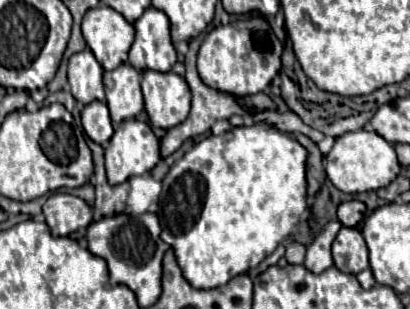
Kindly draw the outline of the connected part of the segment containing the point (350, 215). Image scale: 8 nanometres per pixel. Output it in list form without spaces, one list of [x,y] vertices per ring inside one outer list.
[[[346,201],[338,205],[338,221],[344,227],[356,227],[364,215],[364,203],[360,201]]]

